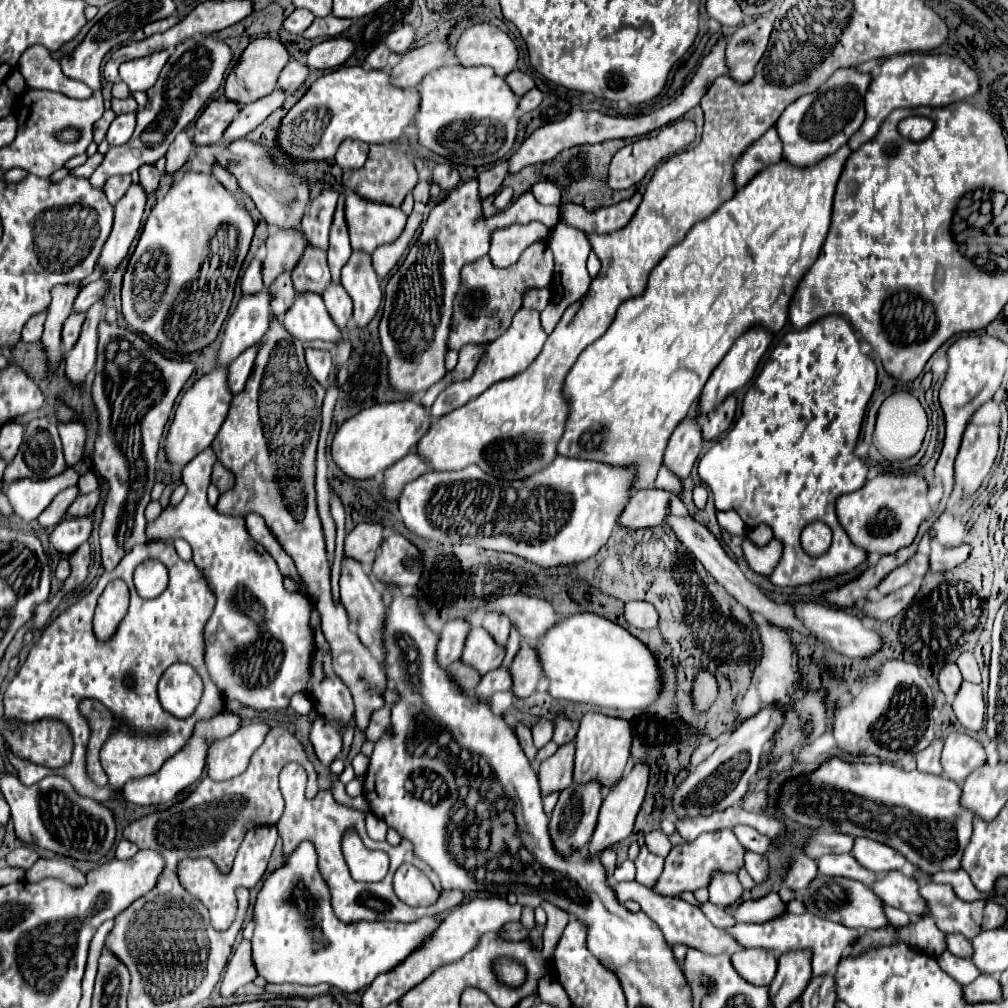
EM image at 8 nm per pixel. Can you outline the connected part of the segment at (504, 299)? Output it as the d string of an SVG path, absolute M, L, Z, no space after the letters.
M521 254L521 258L511 268L495 268L489 256L483 256L471 264L465 264L461 270L461 290L455 296L455 320L451 324L449 348L459 350L465 344L481 344L499 338L511 324L511 318L521 308L521 294L525 288L543 288L551 284L553 276L553 254L543 254L543 260L535 254Z

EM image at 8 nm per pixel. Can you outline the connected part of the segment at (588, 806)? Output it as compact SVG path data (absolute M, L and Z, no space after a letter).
M591 780L587 784L573 782L565 790L561 790L559 802L551 814L551 824L549 824L551 838L553 838L557 852L571 854L573 850L581 850L583 846L589 844L589 840L595 832L595 826L597 826L597 816L599 816L601 804L603 804L603 786L597 780Z

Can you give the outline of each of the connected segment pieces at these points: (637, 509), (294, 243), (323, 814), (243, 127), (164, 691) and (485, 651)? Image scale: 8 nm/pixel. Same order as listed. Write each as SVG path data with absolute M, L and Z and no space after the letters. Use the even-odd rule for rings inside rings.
M657 488L639 490L627 502L619 518L619 524L629 526L629 528L659 526L667 520L669 500L671 500L671 492L667 490L657 490Z
M301 228L271 230L267 238L267 258L263 260L265 286L271 286L283 272L291 272L293 266L303 256L303 250L305 250L305 238Z
M289 763L281 776L279 776L279 782L281 782L281 792L283 792L283 798L285 798L285 812L281 816L281 820L277 822L277 830L279 830L279 836L283 840L283 850L285 850L285 856L289 856L295 846L303 840L311 840L319 852L319 870L323 872L323 878L327 878L327 884L331 888L331 902L333 902L333 908L335 908L335 914L345 920L345 922L357 922L357 920L395 920L395 922L415 922L423 916L435 916L443 910L449 910L449 908L455 908L457 904L463 902L465 894L461 890L447 890L441 894L441 898L437 900L437 904L429 906L429 908L411 908L407 906L405 902L401 902L395 892L393 892L393 874L395 870L409 862L413 866L417 866L421 872L427 874L427 878L433 882L433 886L437 890L441 890L441 884L439 884L439 878L435 872L431 872L429 864L419 860L413 852L413 842L409 842L407 838L401 840L401 844L397 846L391 846L389 842L375 842L367 836L365 832L365 814L353 810L353 808L347 808L343 804L339 804L335 798L333 798L333 792L331 790L321 790L313 800L307 800L305 798L306 788L306 772L303 767L296 763ZM355 828L359 838L363 840L363 844L371 850L385 850L391 858L391 866L389 866L389 872L385 876L385 880L381 882L355 882L349 874L349 868L345 864L345 858L343 858L343 852L341 852L341 840L343 840L343 834L345 830L351 830Z
M277 88L277 90L273 90L271 94L259 98L259 100L255 100L255 102L251 102L251 104L245 104L245 106L241 108L239 116L237 116L237 118L231 122L231 126L227 128L227 132L225 132L225 136L223 136L225 142L239 140L239 138L243 138L245 134L249 134L253 128L257 128L273 110L277 110L277 108L283 106L285 96L287 96L287 92L281 90L281 88Z
M173 664L158 682L158 697L162 707L175 718L193 714L203 694L203 680L191 666Z
M483 626L471 628L465 650L461 660L473 668L477 668L481 674L487 674L489 670L495 670L503 664L505 658L505 648L491 638L489 632L485 632Z

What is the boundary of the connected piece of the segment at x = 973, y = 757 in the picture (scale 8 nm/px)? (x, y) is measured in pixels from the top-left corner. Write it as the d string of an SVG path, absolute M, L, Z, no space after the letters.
M955 732L945 740L941 764L949 780L963 784L963 780L971 772L981 768L985 762L987 762L987 754L983 746L977 740L973 740L969 734Z

